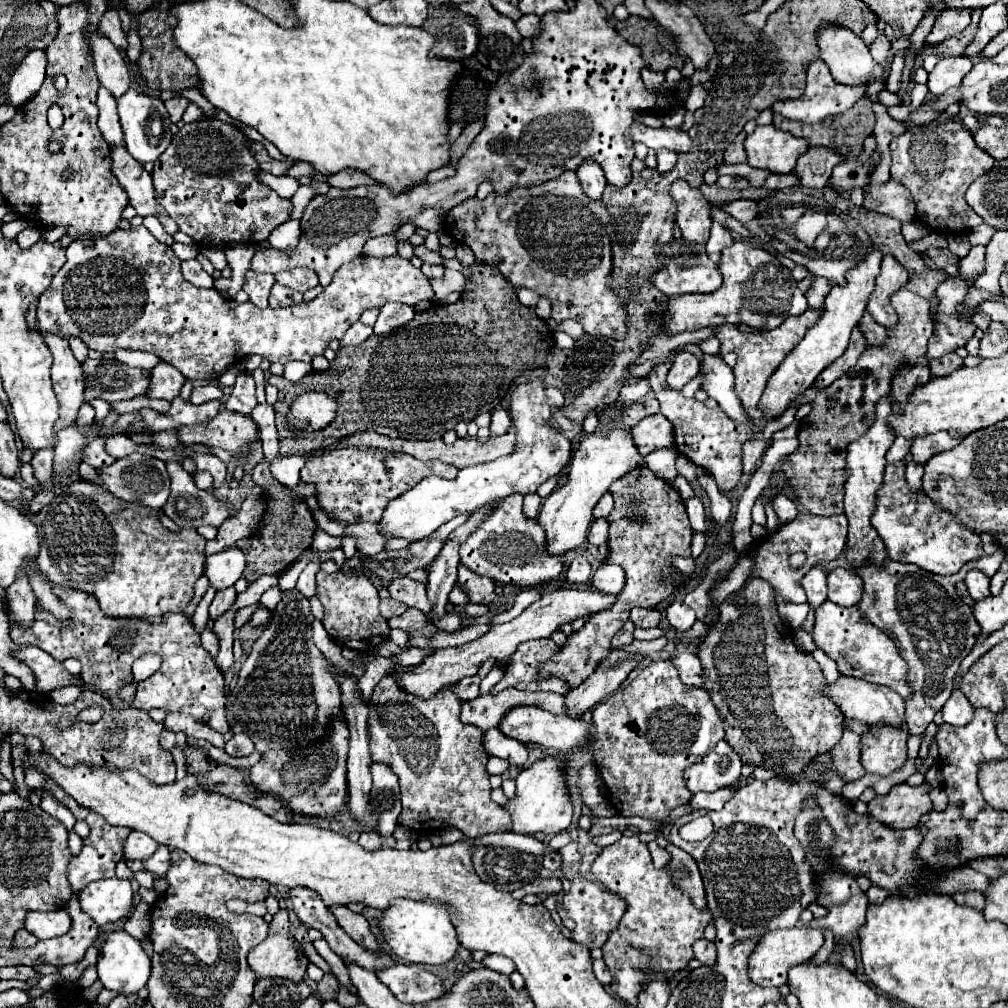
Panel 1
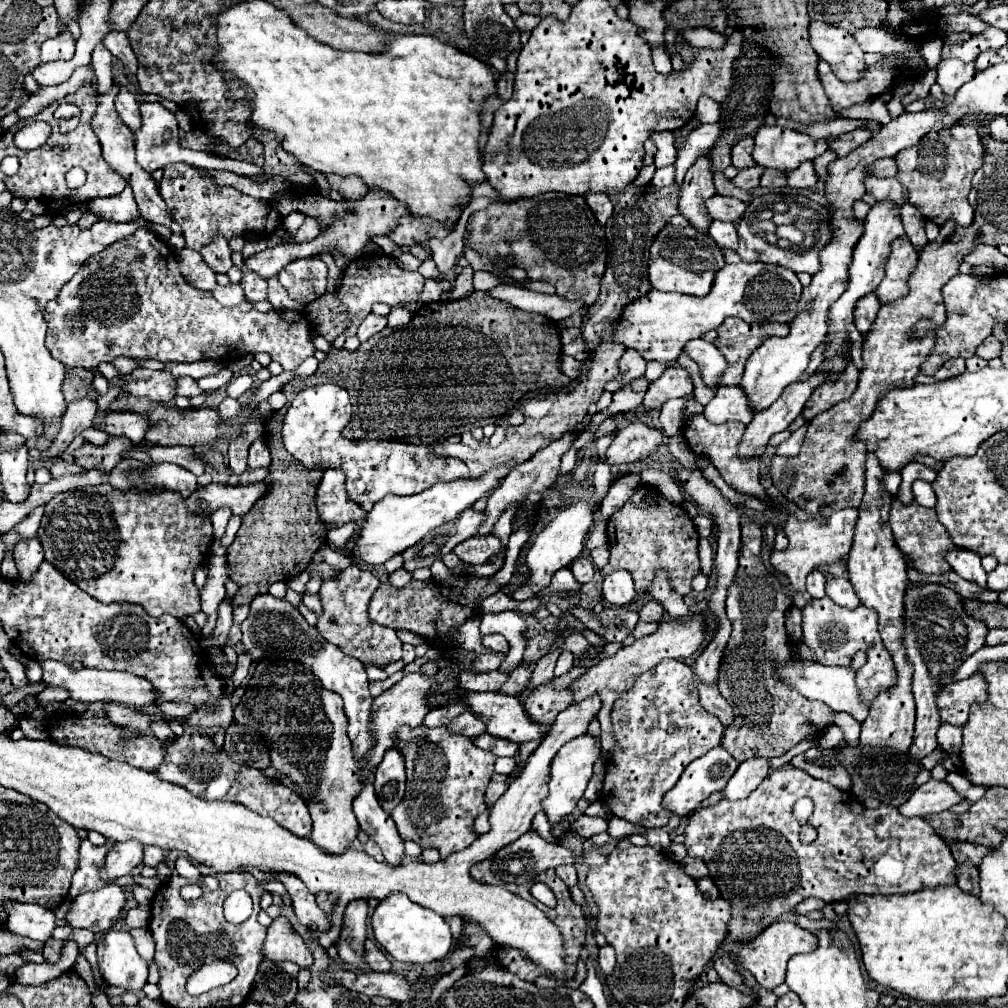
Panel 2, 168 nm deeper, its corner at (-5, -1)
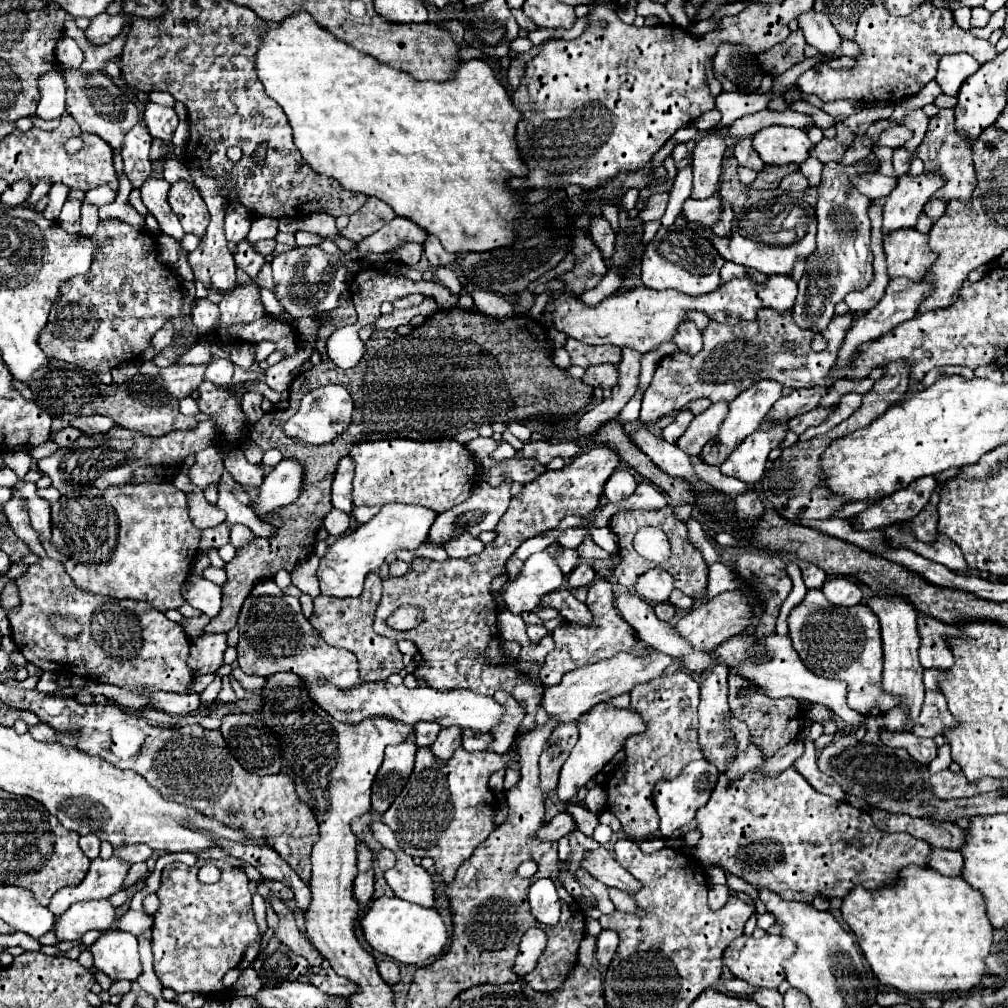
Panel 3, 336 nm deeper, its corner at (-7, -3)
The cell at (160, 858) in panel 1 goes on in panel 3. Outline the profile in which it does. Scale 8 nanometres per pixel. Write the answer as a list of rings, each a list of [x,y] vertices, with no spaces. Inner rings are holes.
[[[120,846],[118,850],[114,850],[114,854],[118,854],[120,858],[124,858],[126,862],[134,864],[134,862],[146,862],[152,856],[152,850],[148,846]]]

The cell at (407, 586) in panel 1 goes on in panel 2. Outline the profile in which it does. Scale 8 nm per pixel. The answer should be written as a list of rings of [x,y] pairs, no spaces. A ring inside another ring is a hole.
[[[400,568],[400,570],[396,570],[396,572],[390,574],[390,582],[392,582],[396,588],[406,586],[410,580],[412,580],[412,574],[410,574],[408,570],[404,570],[404,568]]]

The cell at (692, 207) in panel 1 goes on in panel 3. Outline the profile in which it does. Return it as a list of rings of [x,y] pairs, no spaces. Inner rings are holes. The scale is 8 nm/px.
[[[712,134],[702,138],[694,148],[694,186],[692,198],[708,198],[716,192],[720,182],[720,168],[724,158],[726,142],[720,134]]]

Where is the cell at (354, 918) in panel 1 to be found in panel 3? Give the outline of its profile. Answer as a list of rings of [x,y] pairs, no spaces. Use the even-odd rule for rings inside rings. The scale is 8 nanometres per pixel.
[[[380,960],[380,962],[378,962],[378,970],[380,970],[380,976],[382,976],[388,984],[400,982],[400,970],[398,970],[398,964],[396,964],[396,962],[392,962],[392,960]]]

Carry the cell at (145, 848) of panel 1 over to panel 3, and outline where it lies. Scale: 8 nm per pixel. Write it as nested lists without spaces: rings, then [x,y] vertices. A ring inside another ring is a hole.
[[[110,856],[108,860],[94,858],[86,878],[82,880],[82,884],[58,890],[52,896],[48,908],[56,916],[60,916],[74,902],[108,898],[108,896],[112,896],[114,892],[118,892],[124,886],[124,878],[126,878],[128,870],[130,870],[130,864],[126,860],[122,860],[122,858],[118,858],[118,856]]]

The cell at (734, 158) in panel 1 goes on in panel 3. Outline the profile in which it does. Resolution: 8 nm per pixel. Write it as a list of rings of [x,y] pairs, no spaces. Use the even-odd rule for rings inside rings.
[[[752,138],[738,140],[738,144],[734,146],[734,156],[736,156],[740,166],[746,166],[746,168],[756,170],[756,172],[760,172],[764,168],[764,162],[760,160],[758,152],[752,148]]]

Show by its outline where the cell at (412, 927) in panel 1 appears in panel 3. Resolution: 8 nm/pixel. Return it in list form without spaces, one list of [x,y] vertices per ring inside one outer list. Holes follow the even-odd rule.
[[[382,896],[372,902],[364,918],[360,920],[364,938],[368,944],[384,956],[390,956],[394,962],[426,966],[438,960],[448,942],[446,926],[436,908],[424,908],[402,900],[398,896]]]

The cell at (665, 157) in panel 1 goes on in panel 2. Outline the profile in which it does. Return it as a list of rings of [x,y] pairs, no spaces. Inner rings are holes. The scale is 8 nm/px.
[[[666,166],[666,168],[658,168],[654,172],[654,178],[652,178],[652,186],[654,188],[664,188],[664,186],[670,186],[674,182],[674,166]]]

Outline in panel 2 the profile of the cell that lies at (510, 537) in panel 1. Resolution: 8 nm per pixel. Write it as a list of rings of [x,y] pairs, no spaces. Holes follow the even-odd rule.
[[[476,536],[456,544],[454,554],[466,564],[484,564],[500,550],[500,540],[496,536]]]

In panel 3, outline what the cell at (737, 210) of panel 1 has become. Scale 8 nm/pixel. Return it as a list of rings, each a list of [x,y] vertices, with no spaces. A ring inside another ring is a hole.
[[[714,194],[714,196],[704,198],[704,200],[688,198],[684,202],[682,214],[684,214],[686,220],[696,220],[696,222],[702,222],[706,226],[712,226],[712,224],[716,224],[720,220],[722,198],[720,198],[720,194]]]

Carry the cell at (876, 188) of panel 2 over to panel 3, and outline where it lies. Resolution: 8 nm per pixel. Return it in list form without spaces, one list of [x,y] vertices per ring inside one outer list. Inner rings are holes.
[[[874,172],[874,174],[862,174],[862,176],[854,178],[852,184],[858,192],[868,196],[870,200],[876,200],[876,198],[884,198],[886,194],[890,194],[890,190],[896,188],[898,180],[892,176],[884,176],[880,172]]]

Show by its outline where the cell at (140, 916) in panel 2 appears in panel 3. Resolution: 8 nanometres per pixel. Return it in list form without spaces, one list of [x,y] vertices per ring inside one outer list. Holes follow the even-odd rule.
[[[128,910],[128,912],[116,922],[116,928],[128,930],[128,932],[132,932],[134,936],[140,936],[140,934],[144,934],[146,930],[152,928],[152,918],[150,918],[146,912]]]

